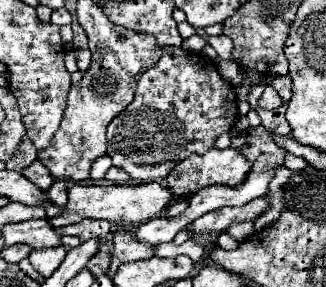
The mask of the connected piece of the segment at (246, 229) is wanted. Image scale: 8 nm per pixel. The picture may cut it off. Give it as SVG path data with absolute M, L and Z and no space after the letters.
M236 221L234 225L230 225L230 227L226 229L226 233L228 233L230 237L234 237L236 241L244 241L244 239L252 233L252 223L250 223L250 221Z

